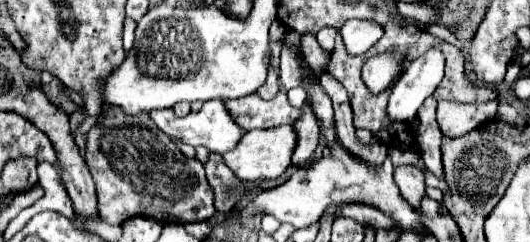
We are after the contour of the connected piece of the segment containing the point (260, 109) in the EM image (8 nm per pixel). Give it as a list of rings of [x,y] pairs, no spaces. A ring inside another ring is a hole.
[[[283,90],[273,100],[261,100],[257,94],[249,94],[247,98],[225,102],[227,110],[235,114],[235,122],[239,122],[247,132],[253,128],[273,128],[293,124],[303,114],[301,108],[293,108],[289,104],[287,94]]]

